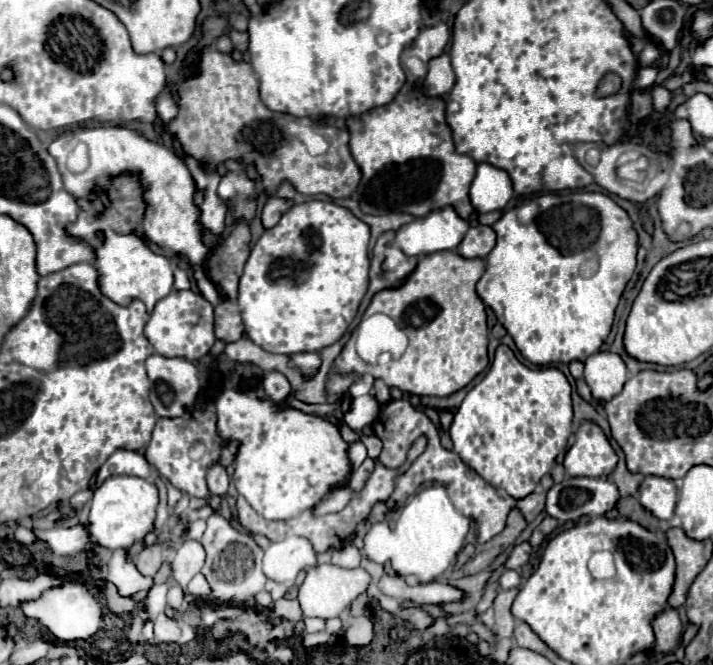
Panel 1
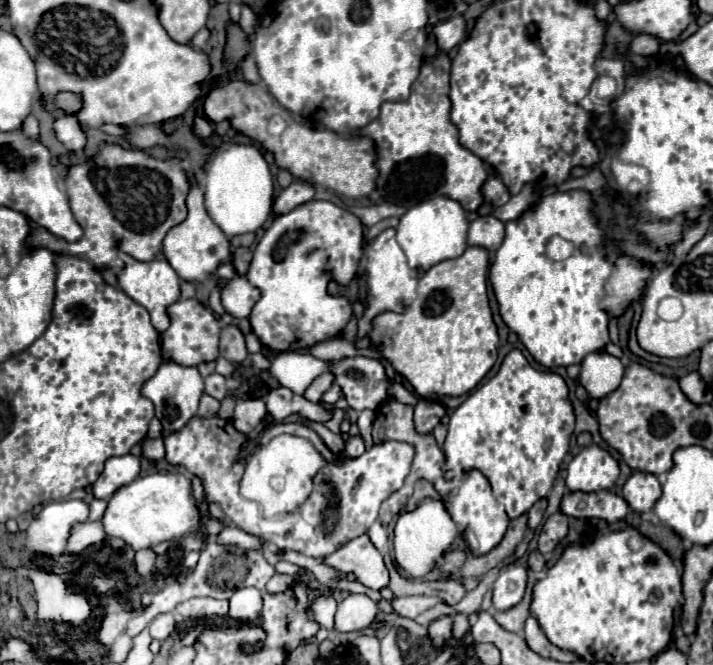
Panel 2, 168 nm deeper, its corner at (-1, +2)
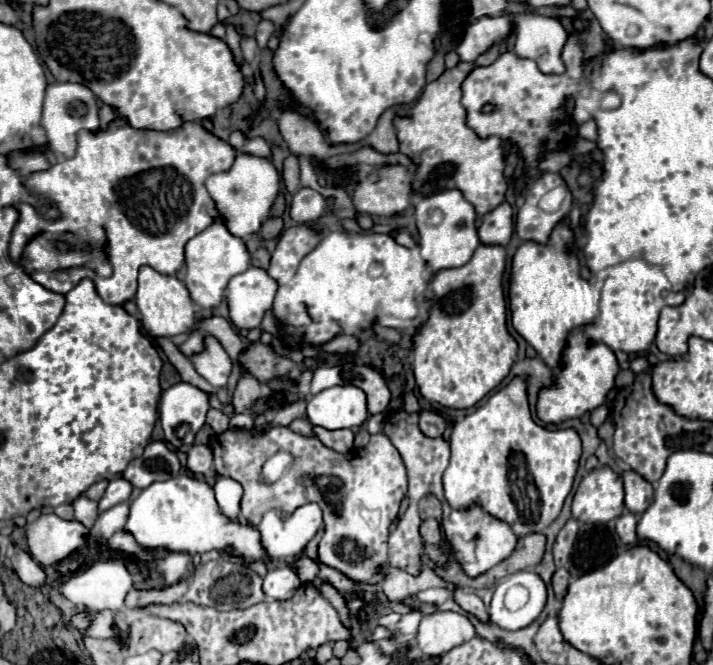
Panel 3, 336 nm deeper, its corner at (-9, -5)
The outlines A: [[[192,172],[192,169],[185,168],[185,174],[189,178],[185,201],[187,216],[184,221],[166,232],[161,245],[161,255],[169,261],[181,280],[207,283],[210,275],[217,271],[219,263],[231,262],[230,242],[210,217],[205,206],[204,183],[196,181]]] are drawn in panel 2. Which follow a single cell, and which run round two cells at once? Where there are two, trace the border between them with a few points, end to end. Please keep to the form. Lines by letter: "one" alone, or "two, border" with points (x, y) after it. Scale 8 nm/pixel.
A: one

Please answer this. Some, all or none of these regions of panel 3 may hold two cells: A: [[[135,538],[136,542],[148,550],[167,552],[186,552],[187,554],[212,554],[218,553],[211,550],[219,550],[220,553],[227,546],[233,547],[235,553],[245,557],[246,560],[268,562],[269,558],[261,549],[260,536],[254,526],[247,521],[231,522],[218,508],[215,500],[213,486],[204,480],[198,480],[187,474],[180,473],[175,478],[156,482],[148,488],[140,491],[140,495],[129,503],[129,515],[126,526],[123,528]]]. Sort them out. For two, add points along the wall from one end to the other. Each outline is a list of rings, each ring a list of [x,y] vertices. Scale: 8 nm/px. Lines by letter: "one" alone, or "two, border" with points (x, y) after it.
A: one

